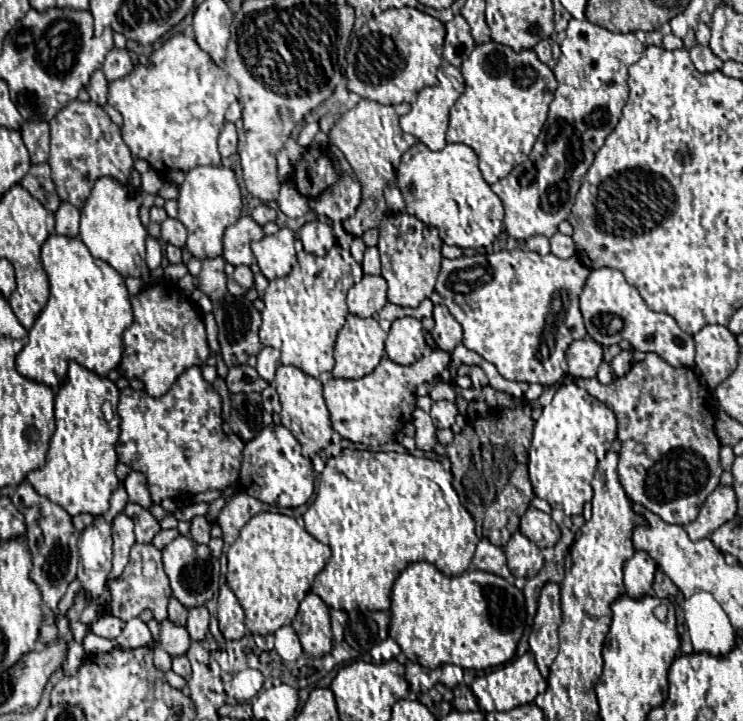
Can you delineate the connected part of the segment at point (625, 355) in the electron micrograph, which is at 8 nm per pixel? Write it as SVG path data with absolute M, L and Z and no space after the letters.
M622 351L618 357L614 357L612 359L612 369L614 369L614 375L616 377L622 377L622 375L626 375L628 373L628 367L632 365L632 355L630 355L630 351Z

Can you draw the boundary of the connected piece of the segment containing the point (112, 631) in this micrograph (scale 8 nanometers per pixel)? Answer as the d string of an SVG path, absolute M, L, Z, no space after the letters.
M104 613L104 615L100 617L100 621L96 621L96 623L92 625L92 633L100 635L100 637L106 637L106 639L112 639L112 637L118 637L118 635L120 635L122 627L124 627L124 623L122 623L120 619Z

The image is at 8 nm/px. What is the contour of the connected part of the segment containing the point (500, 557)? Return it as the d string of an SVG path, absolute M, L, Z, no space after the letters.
M482 539L476 547L476 553L474 553L474 559L472 559L472 567L474 569L480 569L480 571L488 571L488 573L494 573L494 575L500 575L504 577L506 581L514 583L514 577L506 565L506 557L504 557L504 551L496 545L492 545L488 539Z

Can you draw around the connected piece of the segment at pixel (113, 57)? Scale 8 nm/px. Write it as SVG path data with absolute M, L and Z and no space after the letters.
M112 49L102 67L102 71L110 83L124 79L132 69L134 69L134 65L132 65L132 59L126 49Z

